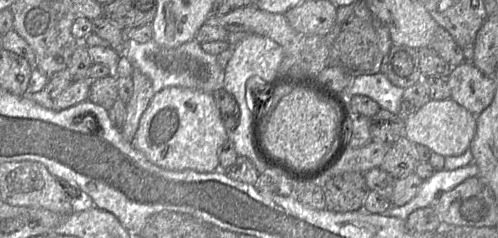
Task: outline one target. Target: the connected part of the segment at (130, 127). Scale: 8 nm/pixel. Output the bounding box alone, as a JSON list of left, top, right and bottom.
[120,68,155,144]

